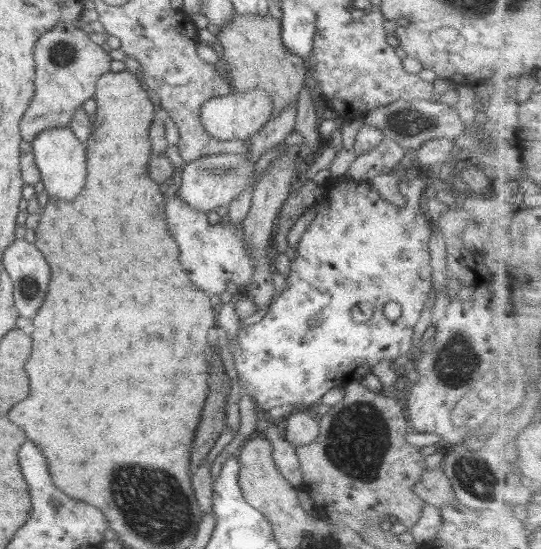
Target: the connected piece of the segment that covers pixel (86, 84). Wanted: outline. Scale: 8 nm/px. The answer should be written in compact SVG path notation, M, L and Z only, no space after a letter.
M77 20L55 24L37 40L32 55L35 60L35 95L19 125L22 140L30 144L48 128L70 128L74 112L93 98L97 80L110 71L112 62L110 55L77 25Z

